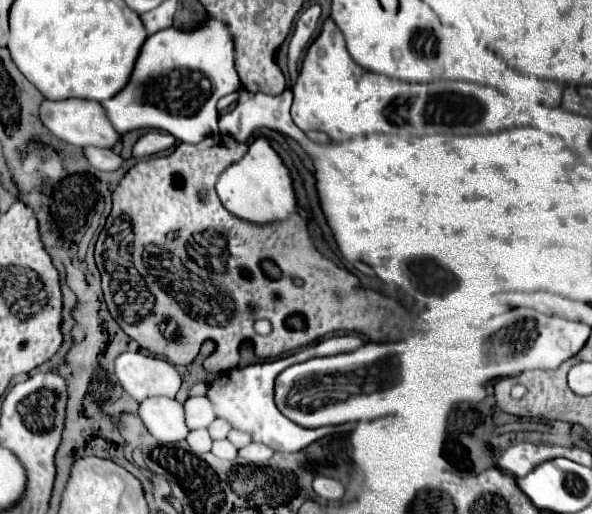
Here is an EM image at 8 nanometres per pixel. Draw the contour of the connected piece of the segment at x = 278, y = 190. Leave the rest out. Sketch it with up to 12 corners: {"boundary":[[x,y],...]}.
{"boundary":[[259,136],[219,176],[221,204],[255,224],[297,214],[293,178]]}

